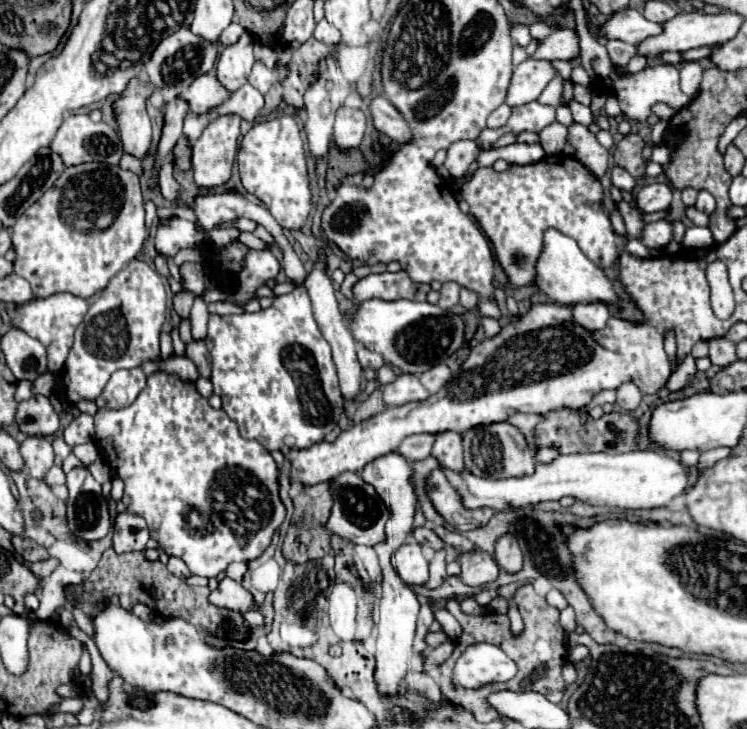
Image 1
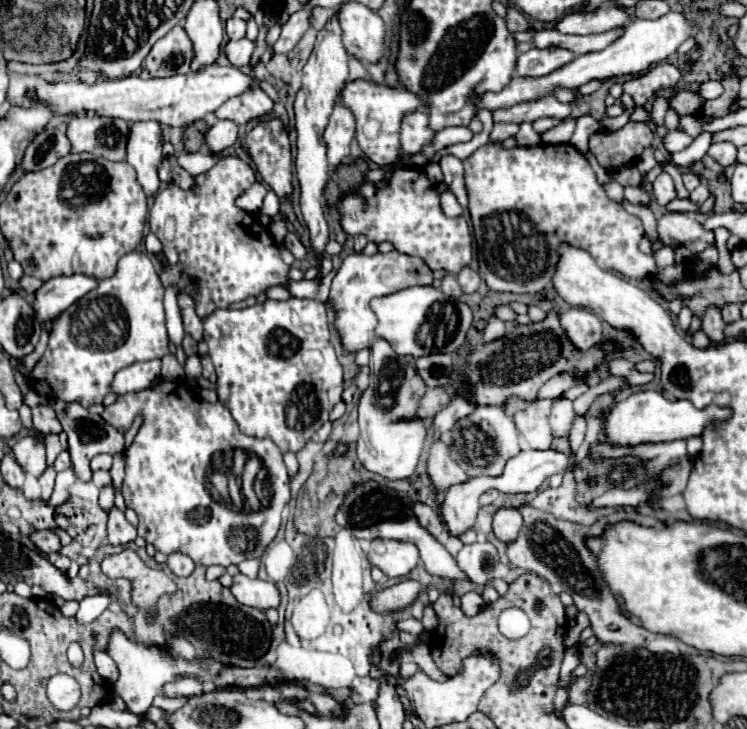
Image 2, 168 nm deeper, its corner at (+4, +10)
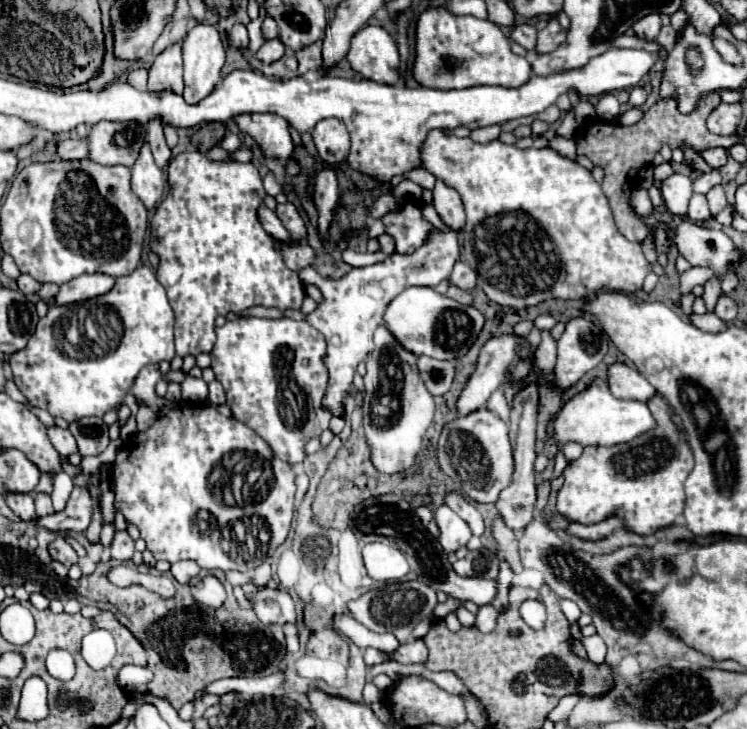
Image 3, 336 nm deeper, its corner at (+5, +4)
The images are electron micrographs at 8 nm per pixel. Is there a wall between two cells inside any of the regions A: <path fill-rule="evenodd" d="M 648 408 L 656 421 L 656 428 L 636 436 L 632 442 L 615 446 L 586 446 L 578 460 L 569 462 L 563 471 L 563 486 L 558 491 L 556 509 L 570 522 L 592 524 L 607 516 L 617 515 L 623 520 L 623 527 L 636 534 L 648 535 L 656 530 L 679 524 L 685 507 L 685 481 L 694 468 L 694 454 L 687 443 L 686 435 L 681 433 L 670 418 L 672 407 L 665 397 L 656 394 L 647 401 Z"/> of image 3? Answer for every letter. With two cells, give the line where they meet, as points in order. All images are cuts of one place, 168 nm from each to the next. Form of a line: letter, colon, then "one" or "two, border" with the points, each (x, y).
A: one

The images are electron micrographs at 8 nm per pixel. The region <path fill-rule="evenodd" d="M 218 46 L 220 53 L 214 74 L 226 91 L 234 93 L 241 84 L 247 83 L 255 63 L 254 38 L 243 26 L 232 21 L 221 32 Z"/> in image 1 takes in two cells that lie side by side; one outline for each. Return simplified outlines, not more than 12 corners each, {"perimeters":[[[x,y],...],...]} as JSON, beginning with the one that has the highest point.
{"perimeters":[[[232,21],[221,32],[218,46],[235,44],[245,29]],[[244,31],[220,48],[214,74],[229,93],[247,83],[255,63]]]}

